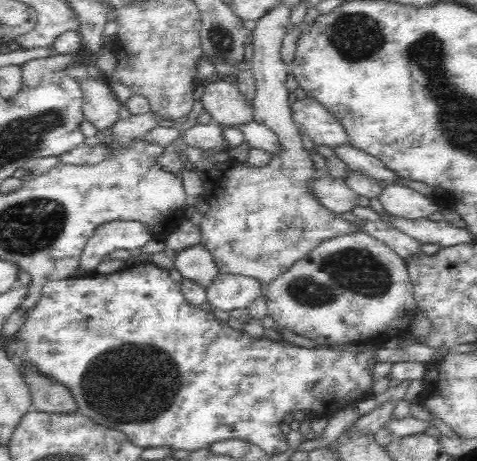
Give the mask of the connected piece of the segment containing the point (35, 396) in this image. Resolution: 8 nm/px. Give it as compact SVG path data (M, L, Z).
M25 361L19 371L29 386L34 409L62 414L78 410L72 393L62 383L42 374L35 364Z

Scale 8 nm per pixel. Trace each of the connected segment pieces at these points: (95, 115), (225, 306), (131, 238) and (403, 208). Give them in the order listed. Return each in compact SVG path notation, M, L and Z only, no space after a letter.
M82 77L79 80L83 99L83 119L94 124L104 138L118 119L121 108L106 79Z
M216 274L207 286L207 302L211 306L225 310L246 308L263 294L264 284L255 278L240 274Z
M112 220L96 227L81 252L79 268L97 270L106 254L114 250L142 248L153 239L148 225L136 220Z
M387 184L377 196L389 216L400 219L427 218L440 210L435 201L400 184Z

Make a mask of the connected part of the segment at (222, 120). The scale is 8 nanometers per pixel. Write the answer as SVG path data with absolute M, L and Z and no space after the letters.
M221 76L215 82L205 84L204 96L202 96L204 111L212 117L210 125L216 124L223 129L228 127L238 127L248 125L253 122L253 106L251 106L243 94L239 92L234 80Z

